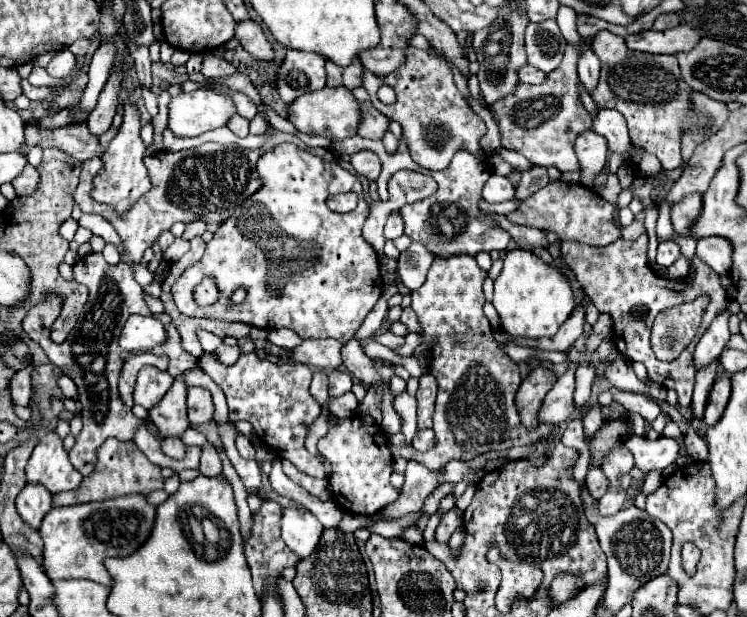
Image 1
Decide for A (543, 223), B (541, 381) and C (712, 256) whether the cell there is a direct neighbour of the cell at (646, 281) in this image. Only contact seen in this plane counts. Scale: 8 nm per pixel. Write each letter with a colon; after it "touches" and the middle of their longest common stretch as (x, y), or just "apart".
A: touches (603, 246)
B: apart
C: touches (708, 265)

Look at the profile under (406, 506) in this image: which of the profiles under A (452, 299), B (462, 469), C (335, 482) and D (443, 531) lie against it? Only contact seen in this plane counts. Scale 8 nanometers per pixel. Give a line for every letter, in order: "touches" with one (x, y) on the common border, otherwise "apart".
A: touches (425, 465)
B: touches (440, 475)
C: touches (390, 503)
D: apart

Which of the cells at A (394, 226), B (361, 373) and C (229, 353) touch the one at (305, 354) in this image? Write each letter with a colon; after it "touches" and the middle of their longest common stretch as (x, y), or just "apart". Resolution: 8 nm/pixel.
A: apart
B: touches (341, 355)
C: apart

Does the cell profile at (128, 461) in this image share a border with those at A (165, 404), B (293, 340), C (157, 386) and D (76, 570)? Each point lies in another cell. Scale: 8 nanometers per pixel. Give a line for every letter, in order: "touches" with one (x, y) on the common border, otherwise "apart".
A: apart
B: apart
C: apart
D: touches (99, 500)

